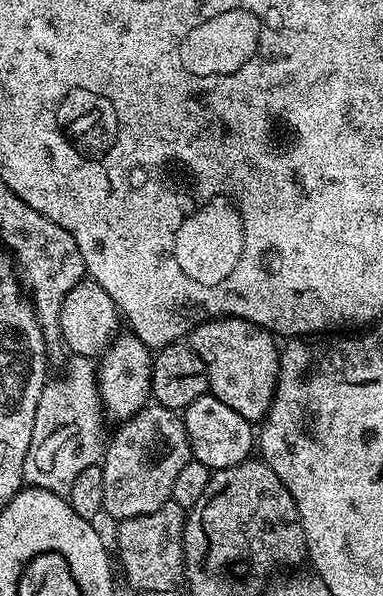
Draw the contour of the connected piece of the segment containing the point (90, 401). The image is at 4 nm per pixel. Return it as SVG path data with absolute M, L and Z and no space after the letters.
M72 355L69 360L64 367L64 376L53 383L52 380L45 382L42 397L38 397L30 449L24 462L24 483L27 486L65 497L82 469L97 466L102 455L100 430L106 424L96 384L97 364L87 355Z

